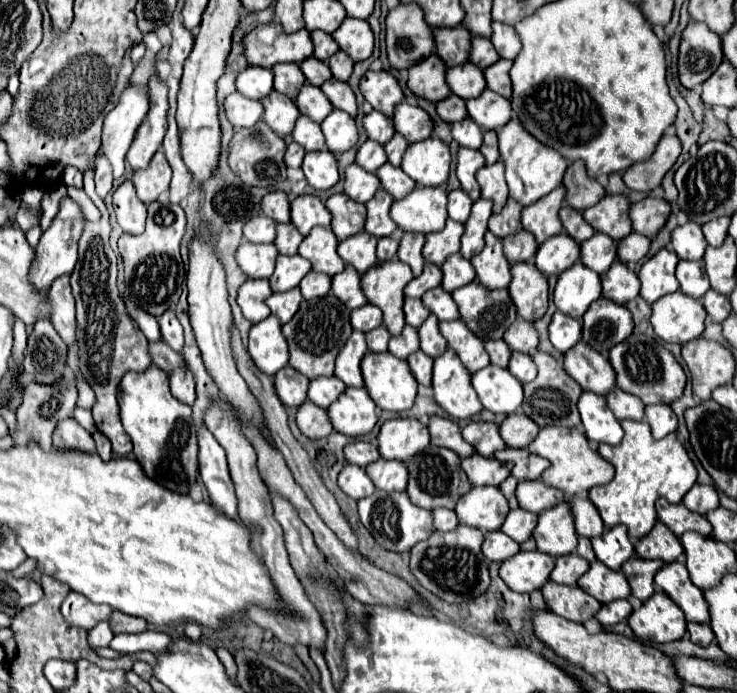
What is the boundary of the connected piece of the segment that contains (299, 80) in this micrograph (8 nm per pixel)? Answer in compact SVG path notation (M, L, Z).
M279 63L273 67L273 73L275 73L273 89L295 99L299 95L299 89L305 83L305 77L303 77L303 71L299 69L299 65L297 63Z

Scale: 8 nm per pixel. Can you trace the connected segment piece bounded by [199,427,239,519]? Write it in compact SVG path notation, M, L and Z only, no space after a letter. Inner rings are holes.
M207 427L199 429L199 473L209 491L211 503L231 519L239 519L237 499L223 447L215 441L213 433Z

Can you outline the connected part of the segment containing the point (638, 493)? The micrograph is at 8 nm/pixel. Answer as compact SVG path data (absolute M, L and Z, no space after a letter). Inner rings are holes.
M621 421L621 427L625 431L625 437L619 445L611 447L611 445L599 445L599 453L605 461L609 461L615 467L615 479L607 485L601 487L593 487L589 491L589 499L595 503L595 507L599 509L599 515L605 523L605 527L615 527L615 525L625 525L629 531L631 539L639 539L645 537L651 527L655 525L655 501L659 497L665 497L671 503L681 503L683 495L695 485L697 481L697 469L693 465L693 461L689 459L685 447L677 441L675 433L663 437L663 439L653 439L651 437L651 429L647 421Z

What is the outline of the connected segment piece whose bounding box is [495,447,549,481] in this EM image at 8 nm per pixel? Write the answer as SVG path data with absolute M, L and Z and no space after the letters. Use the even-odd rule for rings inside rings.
M503 449L495 453L495 459L499 459L501 463L513 463L511 475L517 481L527 481L527 479L539 479L541 473L549 467L549 461L529 453L527 449Z

